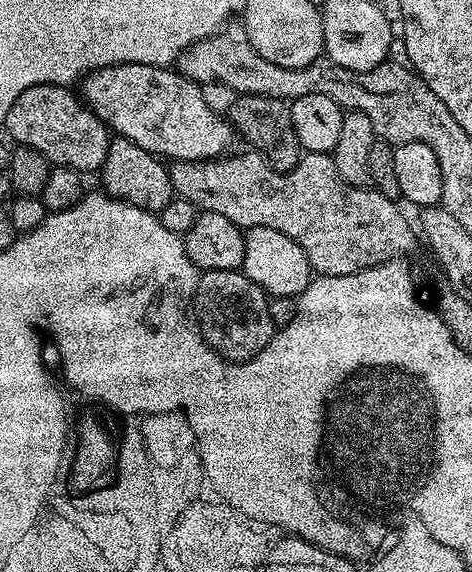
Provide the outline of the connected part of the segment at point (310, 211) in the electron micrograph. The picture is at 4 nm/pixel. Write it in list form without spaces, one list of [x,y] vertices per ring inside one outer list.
[[[247,152],[242,158],[222,157],[220,160],[210,160],[208,162],[173,162],[168,167],[171,176],[171,184],[174,191],[180,197],[187,199],[191,204],[197,206],[198,211],[206,210],[207,212],[219,212],[219,216],[227,216],[227,220],[231,220],[237,226],[248,228],[251,226],[262,226],[263,228],[275,228],[275,232],[283,232],[287,236],[291,236],[291,240],[295,240],[295,244],[299,244],[299,248],[303,248],[303,252],[307,252],[307,260],[309,265],[313,267],[318,275],[330,274],[331,276],[347,276],[354,274],[360,270],[366,270],[372,266],[379,266],[383,262],[396,259],[398,256],[405,256],[405,253],[413,246],[413,234],[415,238],[415,230],[409,227],[409,222],[405,219],[405,214],[400,210],[398,203],[387,196],[383,195],[376,188],[357,188],[350,186],[341,178],[329,154],[311,154],[302,153],[296,167],[285,173],[281,173],[265,161],[261,154],[256,152]]]

